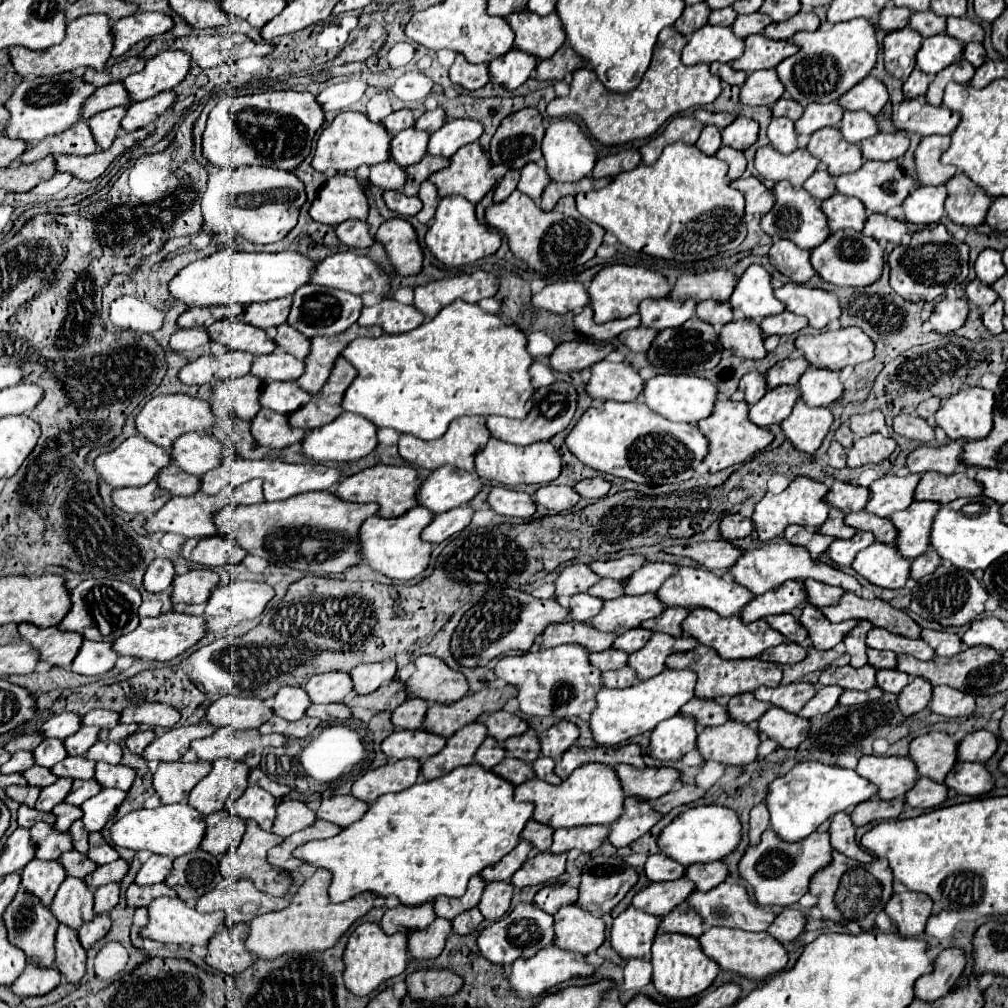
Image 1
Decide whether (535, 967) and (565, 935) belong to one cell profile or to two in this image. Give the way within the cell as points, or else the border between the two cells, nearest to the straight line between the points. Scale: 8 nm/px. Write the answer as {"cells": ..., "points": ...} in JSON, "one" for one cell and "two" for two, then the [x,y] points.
{"cells":"two","points":[[554,944],[556,946],[559,946],[560,948],[566,949],[567,951],[574,951],[575,953],[585,956]]}

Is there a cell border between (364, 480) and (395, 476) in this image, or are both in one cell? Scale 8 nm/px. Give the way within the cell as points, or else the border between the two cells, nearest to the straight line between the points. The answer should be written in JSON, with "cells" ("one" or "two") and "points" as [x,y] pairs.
{"cells":"one","points":[[387,471]]}

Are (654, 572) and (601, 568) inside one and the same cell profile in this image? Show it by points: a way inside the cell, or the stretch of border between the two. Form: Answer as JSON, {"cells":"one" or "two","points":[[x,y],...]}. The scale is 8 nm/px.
{"cells":"two","points":[[624,582],[625,579],[628,579],[634,572],[637,572],[646,562]]}

